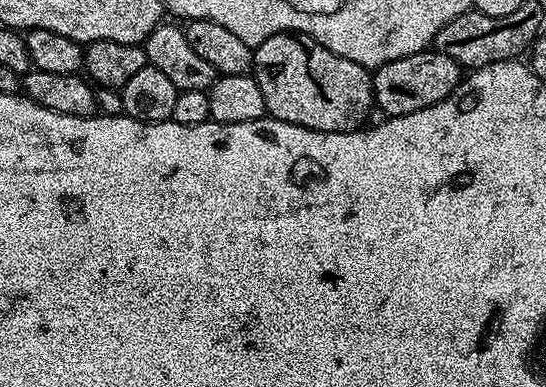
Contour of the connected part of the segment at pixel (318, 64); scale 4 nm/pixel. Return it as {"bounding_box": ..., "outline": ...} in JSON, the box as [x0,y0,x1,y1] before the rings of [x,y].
{"bounding_box":[251,31,374,133],"outline":[[[294,31],[278,33],[254,48],[251,74],[256,76],[258,89],[262,89],[264,110],[271,118],[281,119],[311,131],[346,133],[361,130],[368,123],[368,114],[374,106],[372,76],[369,68],[358,65],[354,61],[346,61],[346,57],[338,57],[338,53],[330,53],[330,49],[326,49],[309,35]]]}

